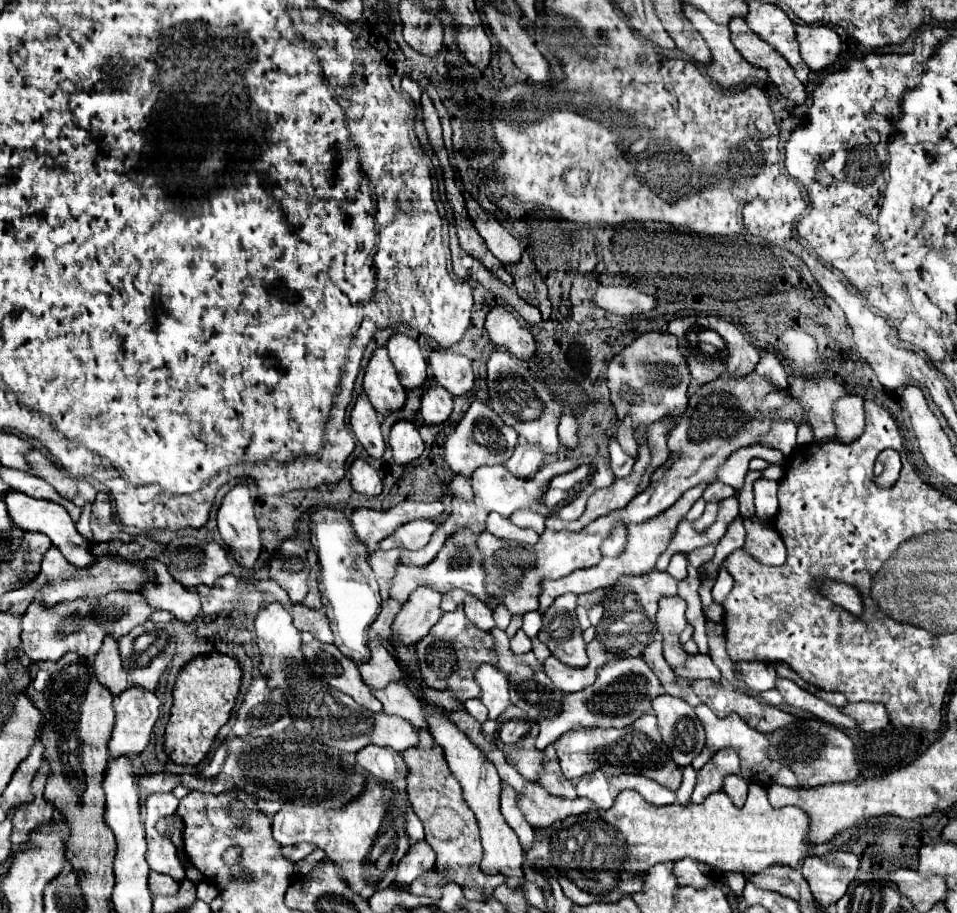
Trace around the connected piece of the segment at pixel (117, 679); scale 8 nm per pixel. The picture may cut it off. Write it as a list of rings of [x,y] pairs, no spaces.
[[[112,637],[104,639],[102,649],[94,659],[94,671],[96,679],[100,679],[100,683],[104,683],[104,687],[108,687],[114,697],[128,689],[128,675],[120,663],[118,641],[114,641]]]

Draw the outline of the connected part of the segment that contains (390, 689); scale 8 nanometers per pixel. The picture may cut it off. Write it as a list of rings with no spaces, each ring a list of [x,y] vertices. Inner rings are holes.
[[[390,683],[384,691],[372,689],[372,693],[384,703],[384,713],[400,715],[416,729],[428,729],[428,721],[424,719],[424,711],[428,711],[428,707],[424,707],[424,703],[420,703],[404,683]]]

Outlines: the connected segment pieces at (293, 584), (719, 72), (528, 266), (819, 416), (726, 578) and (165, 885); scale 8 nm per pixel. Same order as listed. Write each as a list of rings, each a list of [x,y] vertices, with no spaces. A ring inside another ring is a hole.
[[[270,567],[268,575],[290,595],[292,603],[302,603],[302,599],[308,593],[308,587],[306,587],[308,571],[286,571],[286,569]]]
[[[684,5],[684,15],[690,19],[690,23],[694,25],[694,29],[696,29],[696,31],[704,37],[704,41],[708,43],[714,61],[712,61],[712,65],[706,69],[706,73],[708,73],[720,87],[732,89],[732,87],[738,87],[738,85],[756,85],[756,83],[768,83],[768,85],[772,85],[772,81],[770,81],[770,77],[768,77],[768,73],[766,73],[764,69],[758,69],[758,67],[750,65],[750,63],[740,55],[740,51],[736,51],[736,47],[734,47],[732,41],[730,41],[730,31],[728,31],[728,27],[714,23],[712,19],[708,19],[708,15],[704,15],[702,11],[692,9],[690,5]]]
[[[524,253],[518,263],[506,265],[506,271],[512,275],[518,295],[522,299],[526,299],[528,303],[532,303],[534,307],[538,307],[542,311],[542,319],[548,319],[548,315],[552,311],[550,301],[548,301],[548,289],[546,289],[542,275],[538,273],[534,261],[530,259],[530,255]]]
[[[790,375],[788,393],[794,399],[804,403],[804,411],[808,411],[808,425],[814,433],[816,441],[836,439],[832,433],[832,403],[842,397],[846,391],[834,379],[808,381],[796,375]]]
[[[726,571],[726,573],[720,573],[720,575],[718,575],[718,581],[716,581],[714,589],[712,589],[714,601],[716,601],[716,603],[722,603],[722,601],[726,599],[726,595],[730,593],[730,589],[732,589],[732,577],[730,577],[730,573],[728,573],[728,571]]]
[[[150,873],[148,887],[152,893],[158,893],[158,895],[176,895],[180,889],[180,885],[172,877],[160,875],[160,873]]]

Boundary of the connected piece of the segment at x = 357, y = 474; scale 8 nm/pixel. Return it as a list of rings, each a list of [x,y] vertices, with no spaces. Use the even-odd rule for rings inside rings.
[[[356,459],[350,465],[350,483],[352,483],[352,489],[362,495],[380,495],[382,493],[382,479],[380,479],[378,471],[362,459]]]

